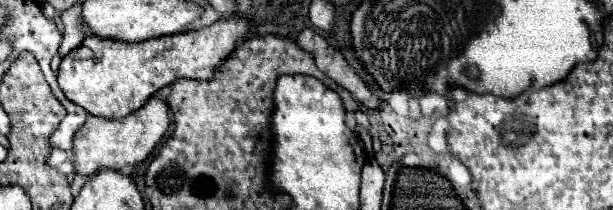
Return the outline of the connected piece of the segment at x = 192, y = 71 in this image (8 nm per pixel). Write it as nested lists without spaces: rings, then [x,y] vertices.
[[[245,18],[219,20],[213,26],[205,26],[195,32],[161,36],[139,44],[127,44],[117,40],[101,40],[87,36],[81,48],[69,52],[59,66],[59,88],[63,94],[85,108],[93,116],[123,118],[141,108],[159,88],[173,84],[179,78],[209,80],[215,68],[223,64],[235,50],[235,44],[249,34],[249,22]]]

